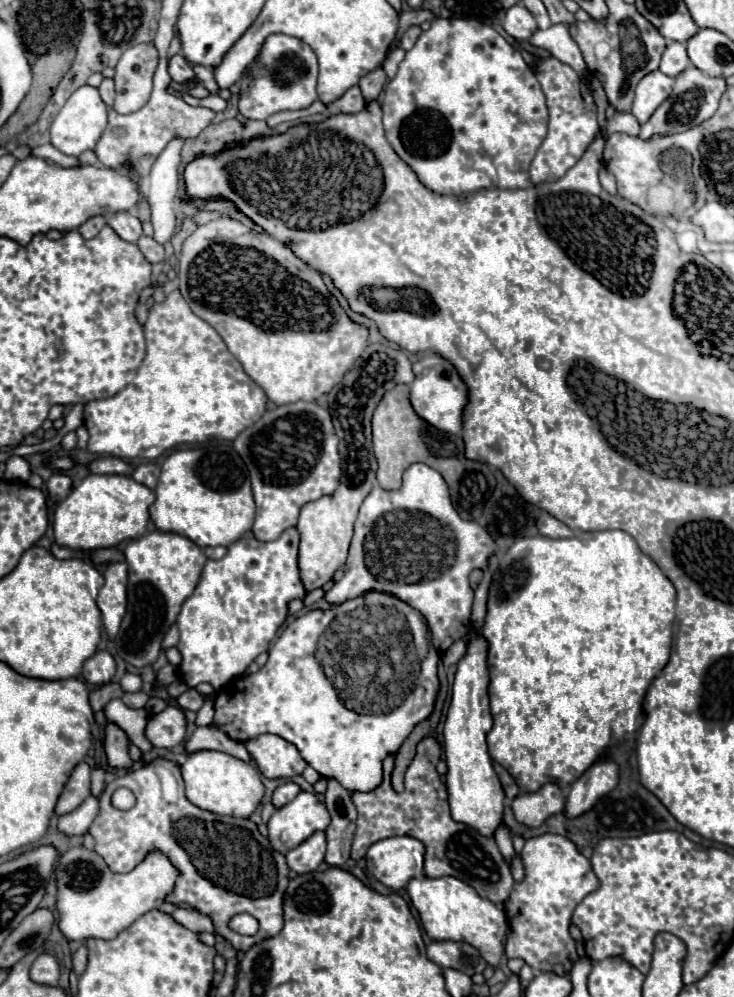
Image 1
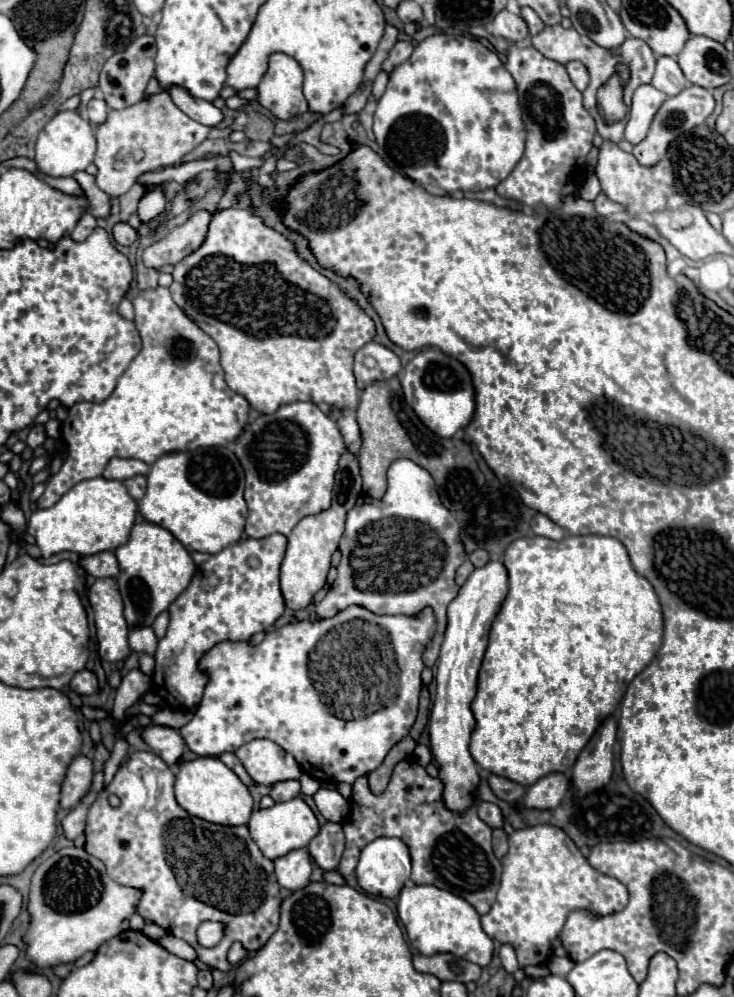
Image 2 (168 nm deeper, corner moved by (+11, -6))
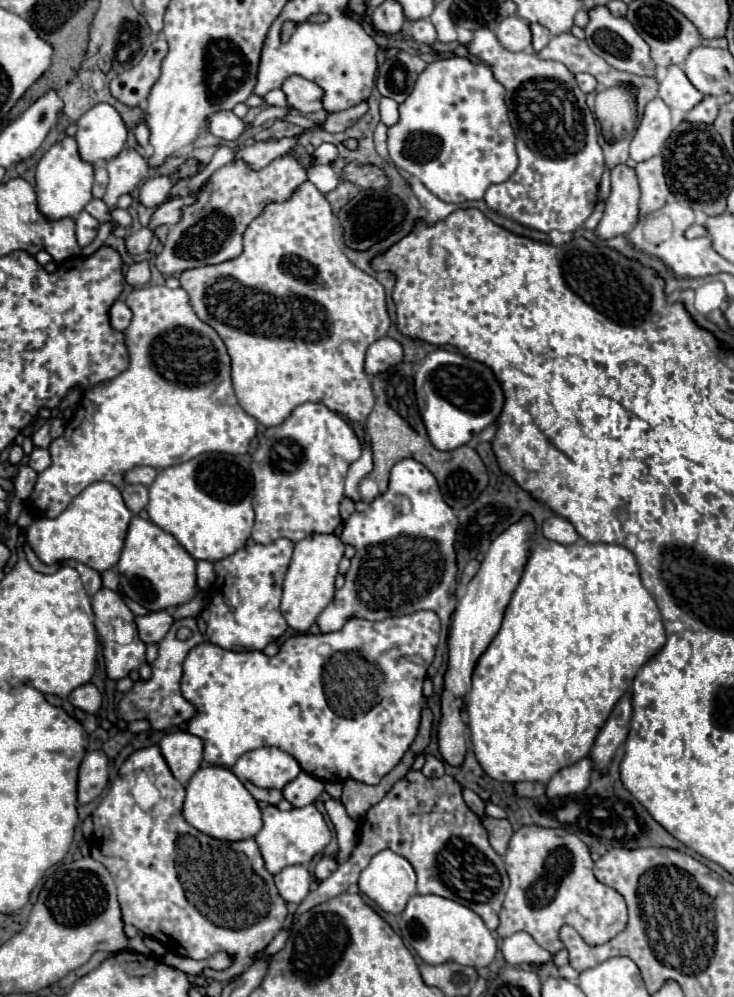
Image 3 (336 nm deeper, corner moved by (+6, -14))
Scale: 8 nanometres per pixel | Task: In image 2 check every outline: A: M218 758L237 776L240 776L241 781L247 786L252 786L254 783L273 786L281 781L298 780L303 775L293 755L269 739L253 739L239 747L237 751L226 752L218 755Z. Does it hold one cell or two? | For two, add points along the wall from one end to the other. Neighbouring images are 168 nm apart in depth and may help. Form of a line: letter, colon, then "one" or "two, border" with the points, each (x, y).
A: two, border (234, 752), (246, 773), (254, 782)

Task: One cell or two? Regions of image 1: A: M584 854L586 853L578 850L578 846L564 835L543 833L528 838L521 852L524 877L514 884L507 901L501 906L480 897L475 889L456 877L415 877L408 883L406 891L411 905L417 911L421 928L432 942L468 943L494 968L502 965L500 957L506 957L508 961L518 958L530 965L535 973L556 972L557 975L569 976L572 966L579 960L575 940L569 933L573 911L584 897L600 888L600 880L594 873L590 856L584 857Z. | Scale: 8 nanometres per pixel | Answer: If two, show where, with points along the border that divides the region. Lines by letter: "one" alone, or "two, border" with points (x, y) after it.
A: two, border (501, 906), (508, 923), (506, 940), (504, 942), (504, 956)

